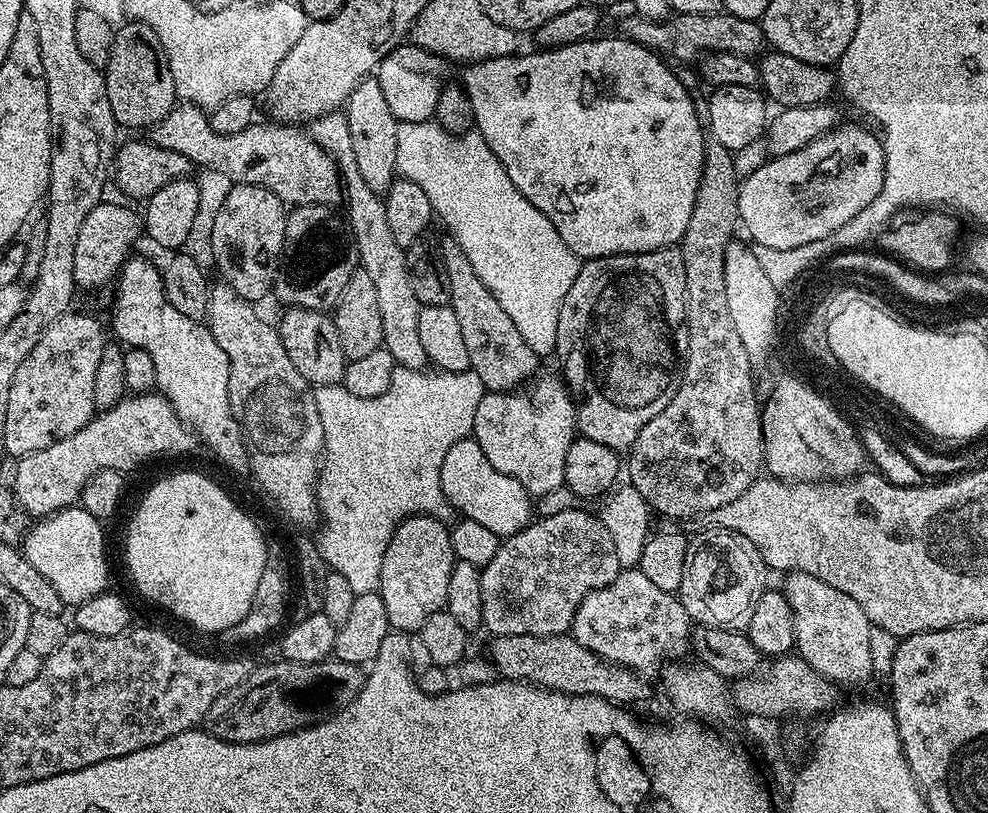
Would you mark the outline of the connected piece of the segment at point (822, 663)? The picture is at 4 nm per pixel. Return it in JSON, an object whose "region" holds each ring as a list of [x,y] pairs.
{"region":[[[789,572],[783,577],[782,591],[794,618],[795,651],[816,672],[833,684],[864,684],[872,676],[872,632],[874,625],[866,618],[862,606],[826,586],[822,578],[805,572]]]}

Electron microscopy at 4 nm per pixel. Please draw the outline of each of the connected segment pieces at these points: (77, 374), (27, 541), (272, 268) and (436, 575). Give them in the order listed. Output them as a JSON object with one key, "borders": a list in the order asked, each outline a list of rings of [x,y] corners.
{"borders":[[[[72,310],[65,315],[59,316],[50,327],[45,328],[42,338],[38,338],[38,346],[34,346],[34,350],[30,350],[30,354],[26,354],[26,362],[22,362],[22,366],[18,366],[18,374],[14,374],[14,386],[10,386],[10,402],[6,402],[6,414],[2,417],[2,424],[4,424],[4,448],[12,455],[12,458],[29,456],[38,450],[46,450],[46,446],[54,446],[54,442],[58,442],[62,438],[70,438],[70,434],[82,430],[82,426],[90,423],[94,413],[97,411],[94,404],[94,378],[97,377],[98,362],[102,359],[106,345],[104,328],[94,317],[83,316],[82,313],[76,311]]],[[[73,506],[37,519],[27,529],[22,541],[23,554],[30,566],[39,570],[46,577],[46,582],[58,590],[58,598],[62,598],[65,605],[75,606],[86,602],[109,587],[104,528],[105,525],[83,506]]],[[[232,184],[212,220],[212,260],[220,271],[219,279],[229,284],[245,302],[257,302],[273,291],[278,261],[284,251],[285,205],[260,184]]],[[[421,515],[401,521],[386,549],[378,589],[382,602],[386,602],[389,629],[419,633],[426,618],[445,607],[450,570],[456,561],[451,548],[451,531],[445,521]]]]}

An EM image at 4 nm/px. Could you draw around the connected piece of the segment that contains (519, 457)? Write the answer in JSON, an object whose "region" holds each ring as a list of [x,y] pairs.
{"region":[[[559,375],[542,376],[523,390],[485,391],[478,410],[474,410],[471,434],[471,439],[482,446],[486,462],[494,470],[514,478],[533,498],[548,498],[551,492],[564,488],[566,450],[570,450],[578,435],[576,401],[568,385]]]}

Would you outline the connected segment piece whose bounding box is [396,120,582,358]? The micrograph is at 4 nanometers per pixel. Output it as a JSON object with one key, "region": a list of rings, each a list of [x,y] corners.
{"region":[[[432,120],[421,124],[400,124],[396,170],[403,179],[418,182],[418,186],[422,186],[426,198],[430,198],[430,206],[435,219],[437,221],[444,220],[445,226],[448,227],[447,231],[456,239],[458,246],[462,246],[466,258],[470,258],[470,266],[474,266],[474,274],[478,274],[478,278],[482,278],[482,282],[486,285],[486,290],[490,290],[490,294],[494,294],[494,298],[498,298],[498,306],[502,306],[502,310],[506,310],[508,317],[514,321],[514,327],[518,330],[518,334],[522,334],[526,346],[530,346],[530,350],[534,350],[537,358],[544,358],[548,355],[551,357],[555,353],[558,342],[558,310],[562,310],[566,290],[570,290],[570,286],[574,286],[574,278],[578,278],[578,270],[582,263],[581,257],[576,256],[574,250],[570,250],[570,246],[566,246],[566,242],[562,242],[562,234],[558,234],[558,230],[554,230],[554,222],[550,222],[550,218],[546,218],[546,214],[542,210],[538,210],[534,206],[534,202],[530,202],[530,198],[526,198],[526,194],[522,194],[518,190],[518,186],[514,186],[514,182],[510,182],[510,174],[506,174],[506,170],[494,154],[494,150],[490,150],[490,146],[486,146],[480,133],[475,130],[463,134],[453,134]]]}

